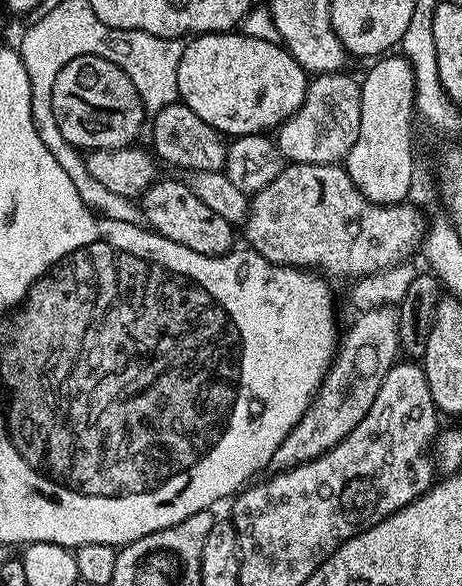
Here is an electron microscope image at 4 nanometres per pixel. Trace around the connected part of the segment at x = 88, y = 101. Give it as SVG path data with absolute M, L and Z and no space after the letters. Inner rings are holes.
M96 55L77 57L57 73L55 84L51 90L51 112L55 118L55 124L61 129L61 137L69 141L77 149L84 152L100 151L101 149L117 149L129 147L136 142L139 130L145 127L145 112L143 102L133 89L133 81L125 77L125 73L113 61L105 61Z

